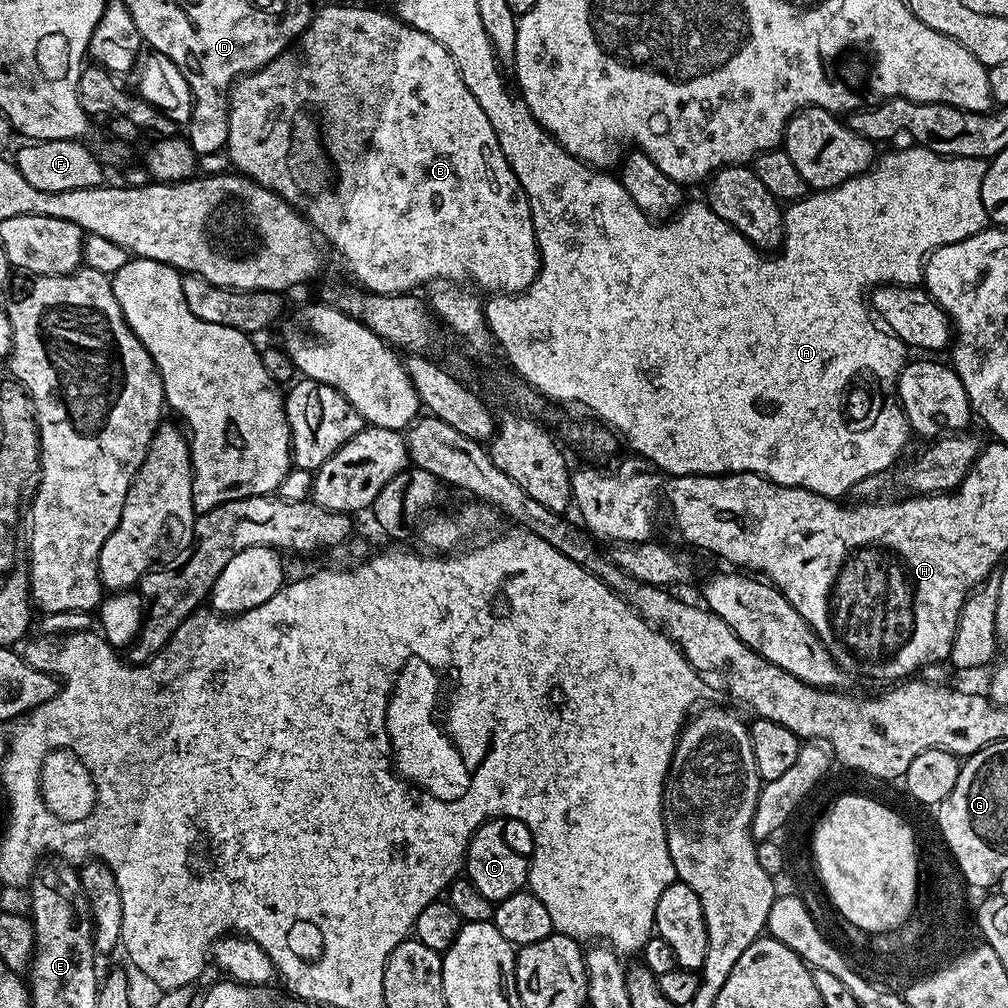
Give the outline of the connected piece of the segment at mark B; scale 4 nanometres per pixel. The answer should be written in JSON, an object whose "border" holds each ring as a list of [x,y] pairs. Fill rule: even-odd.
{"border":[[[328,4],[321,12],[319,9],[319,11],[313,15],[312,21],[309,22],[308,29],[300,35],[300,39],[297,40],[287,52],[283,52],[278,58],[274,58],[265,66],[265,68],[260,68],[256,72],[250,72],[241,76],[240,79],[232,85],[230,99],[228,101],[228,143],[226,145],[226,153],[231,167],[235,169],[239,175],[248,176],[255,184],[260,184],[263,188],[269,188],[270,191],[277,192],[291,208],[295,208],[296,211],[312,225],[313,229],[315,229],[323,239],[325,236],[325,238],[332,243],[333,250],[348,263],[348,268],[352,271],[353,276],[351,279],[355,281],[359,287],[367,291],[377,292],[383,296],[412,294],[417,290],[420,290],[416,288],[422,287],[423,284],[428,284],[431,280],[440,280],[436,282],[467,282],[477,289],[485,288],[485,290],[488,291],[488,294],[515,294],[517,292],[524,292],[528,289],[534,282],[534,278],[540,273],[540,247],[536,245],[536,231],[532,225],[532,211],[528,205],[526,190],[522,190],[522,186],[518,182],[514,170],[509,166],[508,160],[504,156],[504,151],[497,145],[496,131],[494,130],[494,126],[490,126],[490,118],[486,118],[486,110],[482,110],[482,106],[478,106],[478,98],[474,98],[474,94],[470,94],[470,90],[466,86],[466,82],[462,78],[462,74],[458,70],[454,58],[441,46],[441,44],[434,38],[430,38],[430,34],[422,34],[422,30],[411,28],[409,24],[405,24],[403,20],[397,18],[395,15],[389,14],[389,16],[383,16],[376,8],[355,8],[352,4]],[[460,236],[466,236],[466,240],[468,240],[468,236],[474,236],[474,238],[470,238],[470,240],[520,240],[520,260],[516,258],[516,260],[512,262],[512,258],[510,258],[512,248],[510,248],[508,242],[504,242],[504,244],[500,244],[500,252],[502,252],[502,256],[508,256],[508,258],[502,258],[504,262],[492,264],[492,268],[488,266],[488,268],[482,268],[482,270],[478,268],[478,270],[476,270],[474,266],[468,266],[468,262],[466,262],[464,256],[458,256],[458,246],[456,246],[456,244],[460,244]]]}

